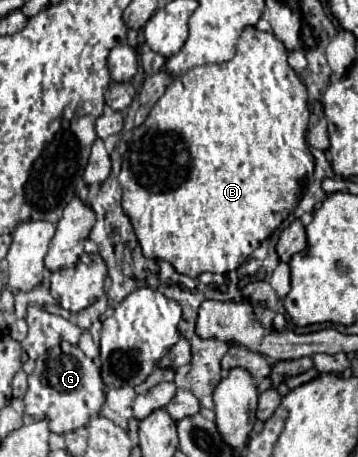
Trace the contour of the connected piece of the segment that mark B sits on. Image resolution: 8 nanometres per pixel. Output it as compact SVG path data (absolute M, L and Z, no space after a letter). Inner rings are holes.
M246 27L242 31L238 45L236 45L236 55L230 61L218 63L218 65L194 67L186 75L174 79L168 85L166 93L152 107L144 125L140 127L142 133L134 135L128 151L124 153L122 171L118 177L118 183L122 187L122 207L124 207L124 213L130 217L130 223L136 231L142 253L150 259L168 261L178 273L188 275L188 277L196 277L206 271L208 273L228 273L228 271L238 269L252 255L252 251L264 239L268 239L282 225L282 221L296 209L294 205L300 201L307 176L314 172L314 157L306 143L308 115L310 115L310 111L308 111L306 87L300 81L300 77L294 73L294 69L288 65L286 47L272 33L258 31L256 27Z

